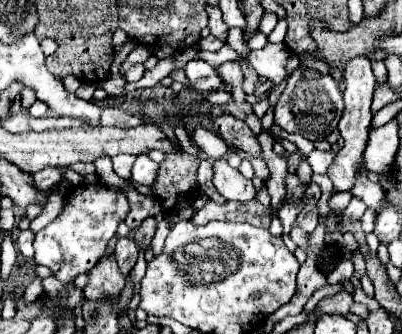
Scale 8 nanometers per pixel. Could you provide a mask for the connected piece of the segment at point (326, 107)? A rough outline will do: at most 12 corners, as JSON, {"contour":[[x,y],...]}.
{"contour":[[299,66],[273,112],[285,132],[315,142],[337,128],[343,94]]}

